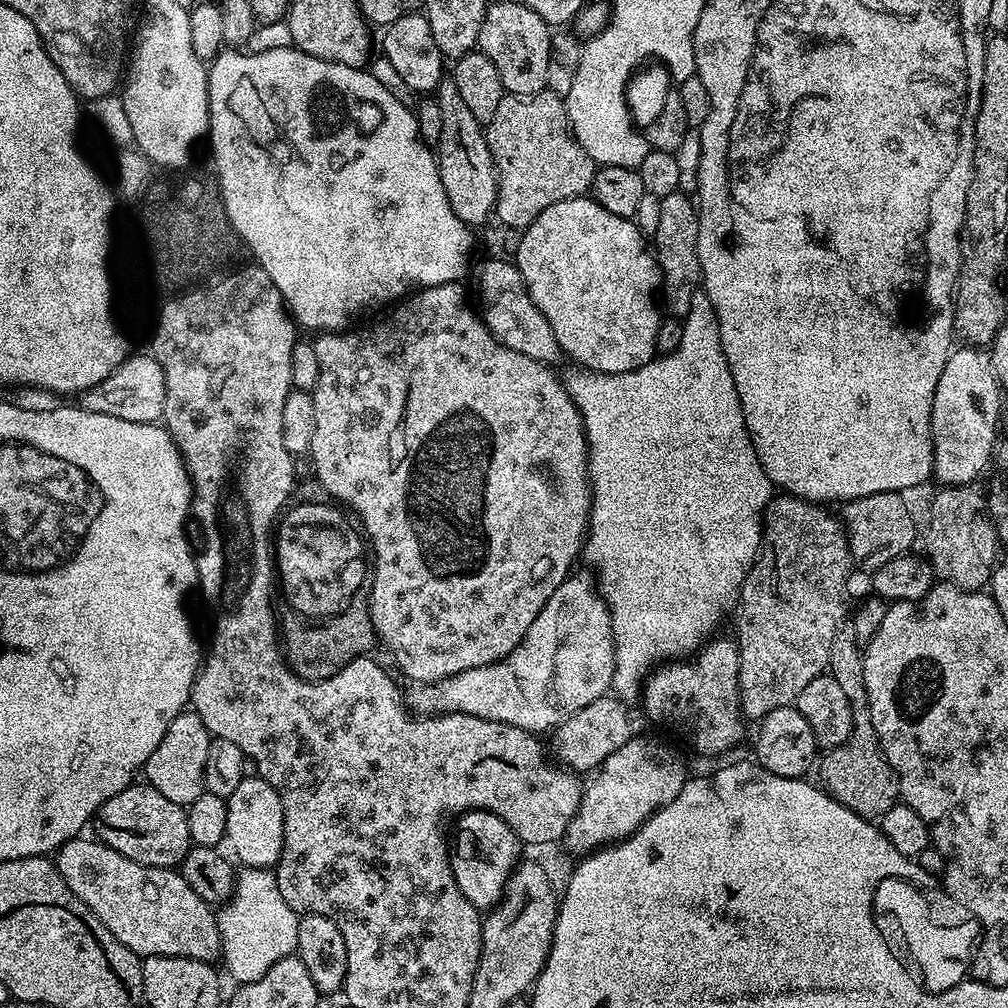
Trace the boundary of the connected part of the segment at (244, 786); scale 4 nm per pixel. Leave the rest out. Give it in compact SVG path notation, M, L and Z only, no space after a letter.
M248 774L234 789L234 794L226 797L226 840L236 851L235 859L250 868L272 868L280 861L284 845L284 811L278 790L270 786L258 774Z

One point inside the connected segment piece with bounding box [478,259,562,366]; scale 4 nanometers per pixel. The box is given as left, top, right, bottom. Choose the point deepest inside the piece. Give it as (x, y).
(509, 313)

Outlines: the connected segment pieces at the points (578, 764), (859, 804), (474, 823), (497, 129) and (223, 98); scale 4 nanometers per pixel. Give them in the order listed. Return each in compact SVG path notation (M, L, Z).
M605 694L590 702L590 706L578 710L578 714L566 718L566 722L554 729L557 756L555 759L563 767L577 774L585 774L584 772L588 771L591 773L598 769L610 754L614 754L634 735L632 724L628 721L628 712L623 707L627 708L615 695Z
M843 622L835 634L831 648L830 674L845 691L850 702L852 730L850 738L836 748L829 749L819 759L821 787L829 796L864 819L878 820L890 806L899 801L900 784L880 748L880 739L874 730L866 698L865 668L861 645L857 642L854 624Z
M462 812L455 817L456 833L450 836L452 873L458 882L458 890L475 908L491 910L504 896L504 887L512 877L512 871L521 863L522 845L520 839L498 818L489 812Z
M552 90L525 96L504 95L502 102L498 102L498 110L494 110L494 118L487 121L486 137L497 180L494 216L501 220L504 228L526 229L542 210L554 206L554 202L573 200L575 196L585 195L592 187L597 165L592 163L572 133L565 101L561 97L559 100Z
M295 46L284 49L265 50L261 53L252 53L247 50L222 50L210 61L207 65L207 70L208 131L206 136L216 148L216 160L219 161L220 173L224 176L224 209L228 215L228 221L232 223L233 230L240 237L245 249L250 253L251 259L262 270L266 270L270 282L280 292L280 297L284 299L284 303L297 325L303 326L305 324L308 328L320 328L316 330L340 330L347 325L344 323L351 316L356 316L359 312L364 312L367 308L374 307L375 304L384 304L387 300L392 300L391 302L399 301L401 298L407 297L413 290L438 286L439 284L455 284L463 281L463 276L468 272L468 263L472 260L472 247L476 244L475 238L472 237L472 234L474 234L473 229L464 224L462 218L451 209L450 199L446 196L446 190L442 186L442 178L439 177L437 157L434 155L433 149L425 144L424 139L420 137L415 111L409 105L400 102L393 94L390 94L390 90L386 86L382 86L382 83L372 76L371 71L364 68L342 66L338 62L326 62L322 58L314 58L310 54L306 54L302 49Z

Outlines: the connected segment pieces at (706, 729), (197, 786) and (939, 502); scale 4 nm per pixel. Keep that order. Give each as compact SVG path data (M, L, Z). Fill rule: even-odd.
M713 638L694 658L665 662L649 675L642 685L644 712L654 723L677 732L694 751L720 756L744 736L746 720L740 710L739 666L740 649L735 639Z
M194 710L180 712L170 722L166 734L162 734L162 742L158 742L158 750L150 754L142 769L147 783L152 785L158 794L170 798L170 802L187 806L195 802L204 791L204 775L210 758L210 746L214 737L208 731L206 722Z
M949 485L939 489L930 506L928 530L926 532L927 559L932 566L933 573L943 583L954 585L956 588L968 591L979 591L990 581L998 563L996 548L998 541L992 519L987 511L987 499L971 485Z

